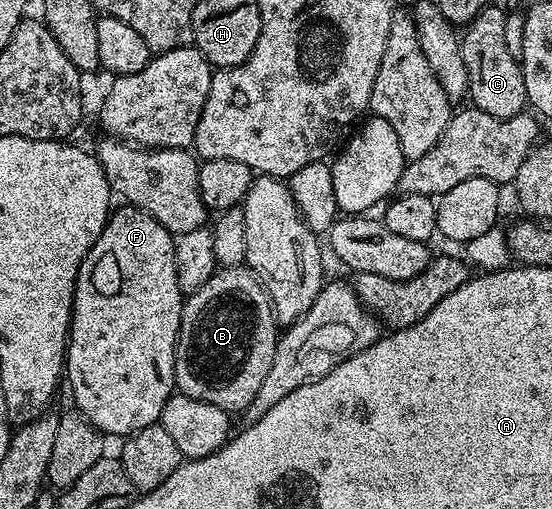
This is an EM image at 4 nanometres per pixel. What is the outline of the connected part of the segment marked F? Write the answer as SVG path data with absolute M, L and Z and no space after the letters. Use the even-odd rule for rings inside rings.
M124 204L123 209L116 208L107 218L107 226L103 234L93 243L93 247L83 259L83 265L75 280L75 301L71 304L71 331L67 339L67 355L65 358L65 381L71 384L71 397L75 400L74 408L83 414L89 424L104 435L126 438L132 433L156 424L165 407L165 403L173 396L175 389L175 344L179 338L181 315L185 295L177 279L177 263L175 262L175 237L153 215Z

